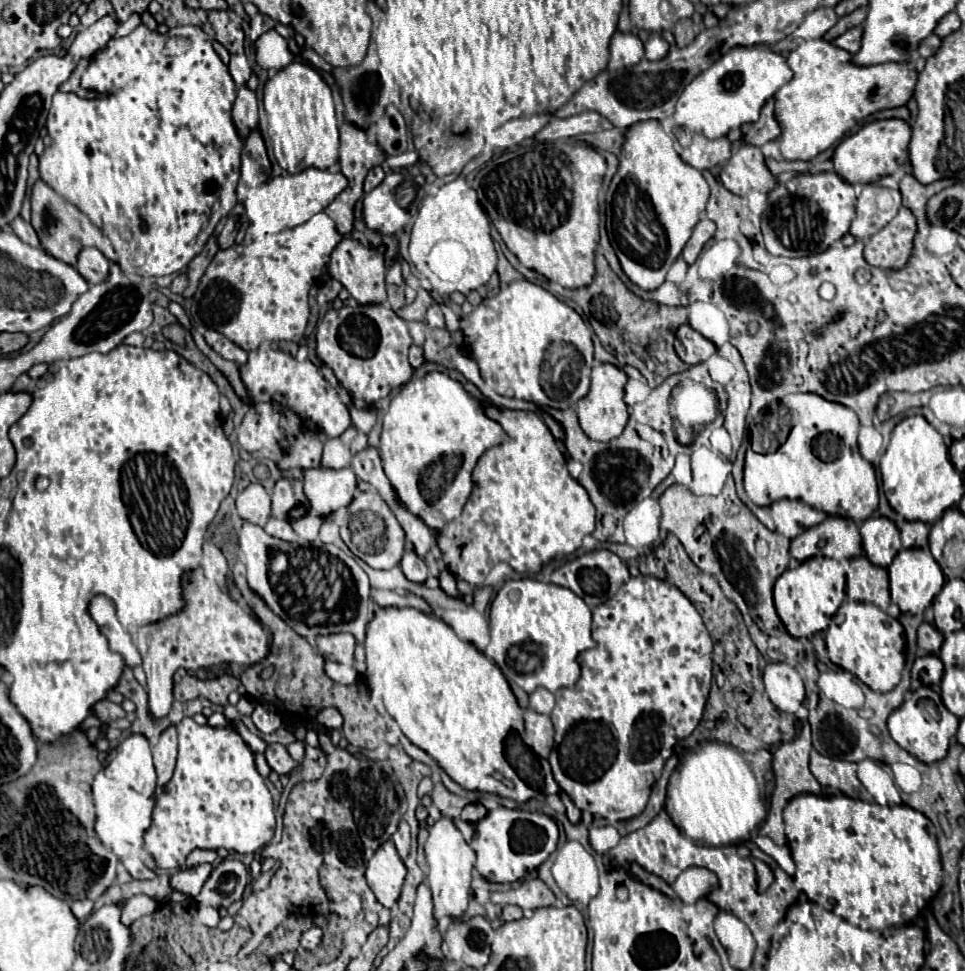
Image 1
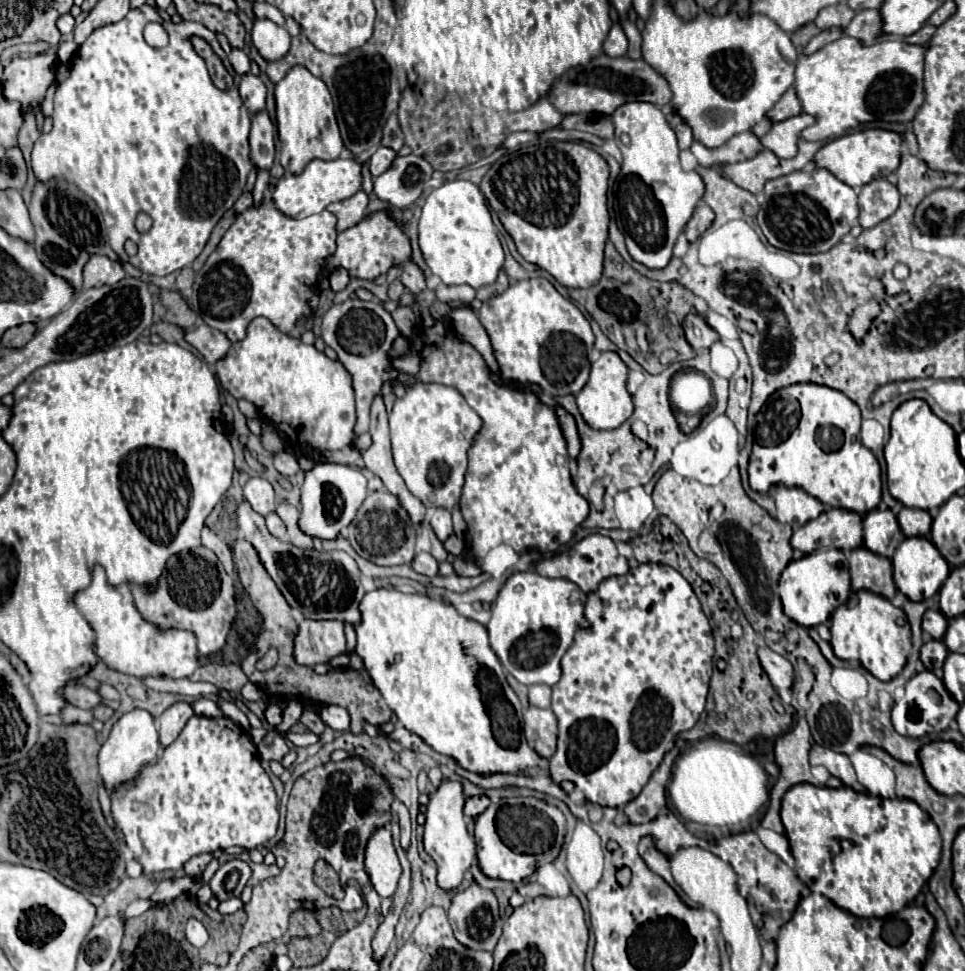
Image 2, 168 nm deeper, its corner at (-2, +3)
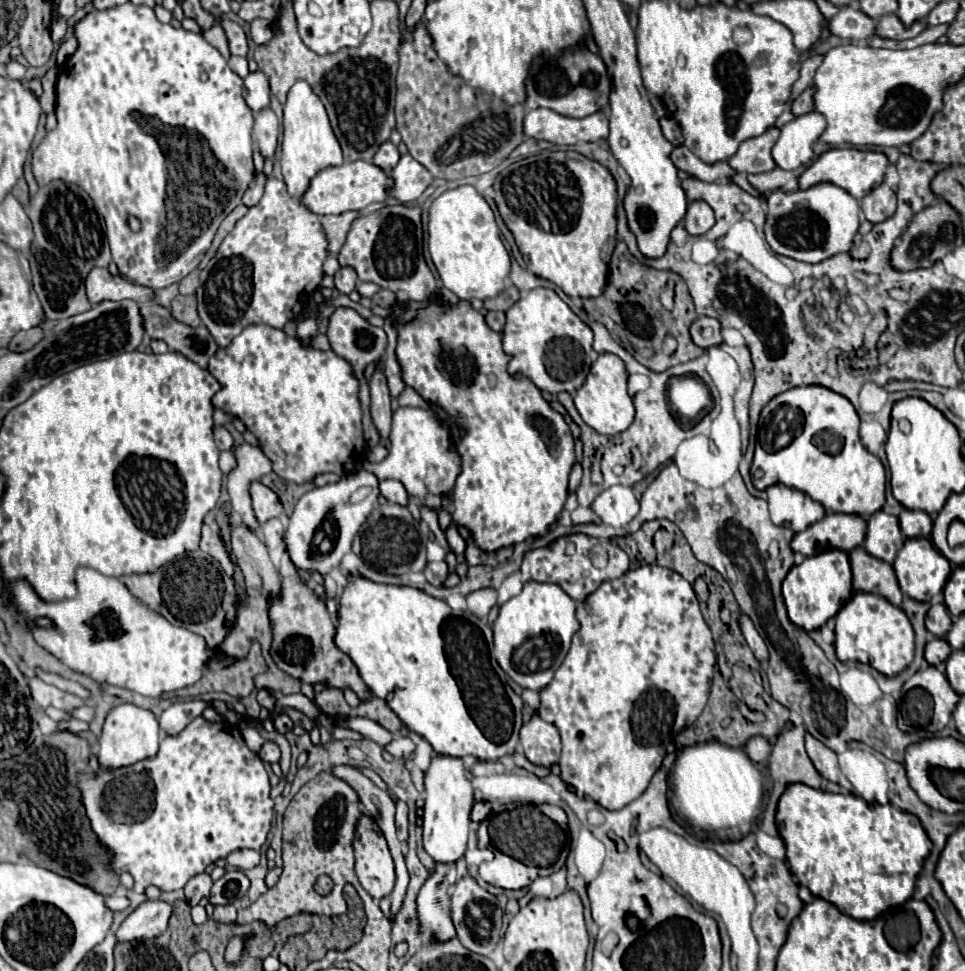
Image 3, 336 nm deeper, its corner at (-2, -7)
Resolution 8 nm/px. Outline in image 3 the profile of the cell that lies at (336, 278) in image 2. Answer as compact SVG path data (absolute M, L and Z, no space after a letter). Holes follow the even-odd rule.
M349 266L341 268L337 274L335 274L335 288L343 294L351 294L357 286L357 272Z

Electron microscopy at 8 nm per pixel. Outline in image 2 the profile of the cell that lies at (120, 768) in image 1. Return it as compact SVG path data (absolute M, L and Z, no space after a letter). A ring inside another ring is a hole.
M133 710L125 716L121 716L121 720L113 726L109 738L105 740L105 744L101 746L101 752L99 752L99 776L103 780L103 786L109 792L113 792L113 790L121 788L123 784L135 780L137 774L145 766L151 766L153 762L157 762L159 752L161 752L159 735L153 724L153 716L149 712Z

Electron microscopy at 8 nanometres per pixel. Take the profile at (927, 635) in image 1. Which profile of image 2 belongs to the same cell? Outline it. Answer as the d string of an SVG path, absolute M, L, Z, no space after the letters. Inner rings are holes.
M927 610L923 616L923 630L933 638L933 640L941 640L945 636L945 626L947 626L947 618L941 612L935 610Z

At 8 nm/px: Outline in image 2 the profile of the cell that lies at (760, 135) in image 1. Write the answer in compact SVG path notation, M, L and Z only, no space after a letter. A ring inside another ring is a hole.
M789 88L789 90L779 98L777 106L773 106L773 110L769 110L767 118L769 118L771 122L783 122L783 120L793 118L793 116L797 116L797 114L801 114L801 102L799 102L795 90Z

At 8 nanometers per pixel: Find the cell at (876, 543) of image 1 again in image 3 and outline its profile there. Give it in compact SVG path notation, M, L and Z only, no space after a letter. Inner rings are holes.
M879 510L867 520L867 536L863 546L871 556L881 558L885 562L893 562L901 544L903 534L899 528L899 520L895 516Z

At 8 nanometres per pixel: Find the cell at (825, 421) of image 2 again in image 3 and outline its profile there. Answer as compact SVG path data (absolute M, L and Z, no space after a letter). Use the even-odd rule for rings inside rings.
M797 386L777 394L761 412L759 434L755 446L755 458L751 464L751 478L755 488L765 490L773 484L785 484L809 494L815 502L823 504L831 512L859 514L869 518L885 504L885 468L877 456L873 456L859 440L859 416L845 396L825 386Z

